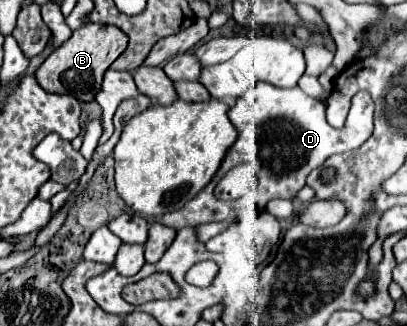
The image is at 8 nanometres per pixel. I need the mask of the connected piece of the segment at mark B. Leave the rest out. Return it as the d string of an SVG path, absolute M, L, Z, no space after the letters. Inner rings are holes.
M89 23L73 31L73 35L57 47L35 71L35 79L49 93L73 95L77 101L93 101L101 89L103 73L127 49L127 35L115 25Z

